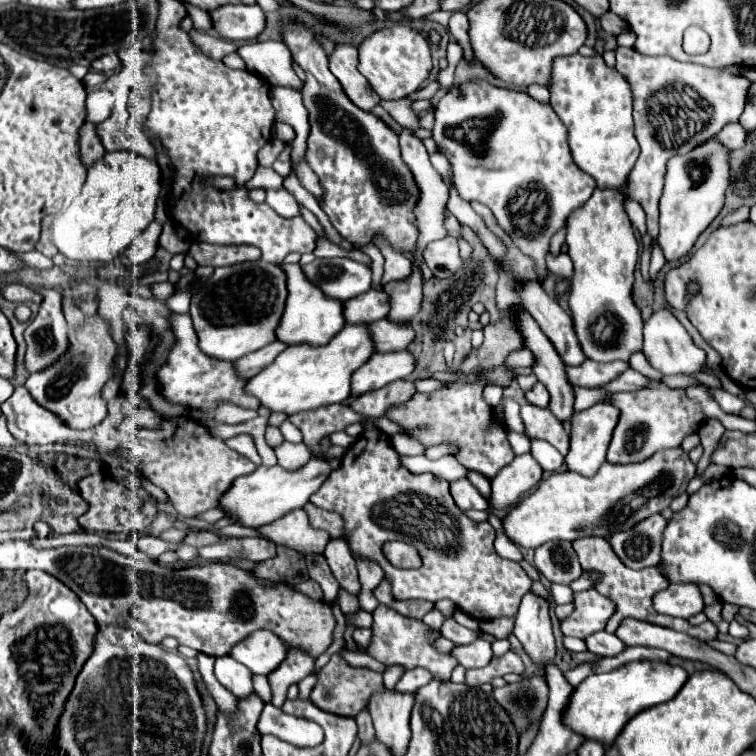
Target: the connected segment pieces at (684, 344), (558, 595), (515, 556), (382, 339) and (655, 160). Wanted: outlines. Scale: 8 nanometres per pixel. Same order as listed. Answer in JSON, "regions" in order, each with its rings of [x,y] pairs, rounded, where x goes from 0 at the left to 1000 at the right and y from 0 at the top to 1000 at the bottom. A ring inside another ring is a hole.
{"regions":[[[[869,410],[869,413],[864,413],[864,418],[858,423],[853,423],[851,442],[853,442],[851,468],[853,468],[856,479],[869,492],[874,492],[877,497],[888,497],[888,495],[925,495],[930,489],[930,481],[933,481],[933,474],[935,474],[933,466],[917,455],[911,439],[890,418],[888,410]]],[[[729,772],[729,783],[731,783],[731,791],[734,791],[734,799],[750,799],[758,788],[755,778],[745,775],[745,772]]],[[[647,683],[647,690],[653,697],[656,702],[656,712],[653,716],[653,725],[656,730],[660,730],[665,738],[673,738],[673,741],[692,741],[692,735],[689,735],[689,730],[684,730],[684,722],[679,720],[679,717],[673,717],[671,714],[671,709],[665,706],[665,693],[663,693],[663,688],[652,683]]],[[[515,421],[499,423],[488,431],[493,439],[493,450],[499,458],[499,466],[522,466],[522,463],[536,463],[538,455],[549,447],[549,439],[544,429],[528,429]]],[[[816,63],[816,93],[827,101],[837,122],[840,180],[848,193],[848,204],[829,238],[829,254],[851,272],[856,283],[856,307],[861,315],[869,315],[872,262],[885,209],[909,204],[919,193],[948,180],[959,164],[975,161],[996,108],[985,101],[901,82],[888,74],[848,74],[837,69],[837,63]]]]}

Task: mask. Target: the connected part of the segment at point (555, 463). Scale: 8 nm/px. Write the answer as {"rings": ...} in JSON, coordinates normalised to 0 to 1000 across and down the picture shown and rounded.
{"rings":[[[702,585],[702,601],[724,624],[737,624],[745,614],[745,603],[729,587],[721,585]]]}

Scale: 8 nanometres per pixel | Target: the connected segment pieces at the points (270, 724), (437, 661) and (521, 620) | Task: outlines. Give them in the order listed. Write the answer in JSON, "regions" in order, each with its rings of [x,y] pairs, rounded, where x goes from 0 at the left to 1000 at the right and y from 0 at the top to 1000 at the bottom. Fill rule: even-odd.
{"regions":[[[[351,931],[343,955],[340,968],[361,971],[388,987],[398,989],[414,989],[427,981],[427,963],[411,952],[396,952],[390,947],[377,947],[372,937],[364,937],[361,931]]],[[[499,802],[493,810],[493,828],[491,828],[493,844],[485,854],[485,865],[496,873],[501,873],[509,881],[530,881],[533,886],[546,886],[546,884],[562,884],[570,889],[573,899],[583,899],[591,902],[597,897],[597,889],[602,886],[602,881],[607,878],[604,870],[599,870],[597,865],[586,865],[581,862],[573,849],[578,844],[583,844],[581,833],[567,831],[560,820],[549,820],[549,817],[538,817],[530,815],[528,810],[522,810],[515,802]]],[[[697,783],[689,794],[689,804],[684,810],[684,823],[679,839],[692,852],[692,860],[708,878],[718,884],[734,870],[734,847],[729,836],[726,799],[702,783]]]]}

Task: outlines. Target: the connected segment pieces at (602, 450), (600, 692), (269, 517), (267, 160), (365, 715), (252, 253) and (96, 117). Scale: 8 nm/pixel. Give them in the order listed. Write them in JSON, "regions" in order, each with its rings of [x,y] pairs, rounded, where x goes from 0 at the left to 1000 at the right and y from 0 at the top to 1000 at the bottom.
{"regions":[[[[787,534],[771,545],[761,545],[755,556],[755,593],[753,601],[747,603],[747,611],[753,622],[769,624],[774,630],[784,630],[790,619],[800,611],[803,590],[808,585],[808,574],[816,563],[819,556],[819,542],[811,534]]],[[[858,873],[832,876],[821,884],[813,884],[806,892],[784,892],[761,910],[755,929],[745,942],[745,955],[753,963],[758,963],[758,968],[771,971],[776,979],[790,979],[800,987],[808,987],[824,966],[824,960],[840,944],[893,923],[893,918],[901,913],[909,897],[911,892],[901,881]]],[[[411,603],[409,611],[393,622],[377,622],[369,614],[366,616],[343,616],[335,627],[319,630],[308,638],[303,651],[292,659],[292,672],[313,688],[316,696],[337,698],[356,693],[366,685],[372,685],[377,677],[385,677],[388,672],[398,672],[406,667],[409,656],[419,651],[419,646],[430,638],[430,632],[438,627],[438,614],[427,603]]],[[[361,183],[356,190],[351,190],[351,193],[340,201],[340,217],[343,217],[343,220],[358,220],[358,217],[364,214],[364,209],[369,206],[372,196],[377,196],[377,188]]],[[[483,937],[483,942],[478,942],[478,947],[470,950],[470,955],[472,955],[472,960],[475,960],[475,979],[478,979],[478,984],[480,984],[480,981],[491,984],[491,981],[493,981],[493,979],[491,979],[491,974],[493,974],[493,958],[491,958],[488,939]]],[[[255,320],[250,336],[258,341],[261,349],[282,354],[345,341],[345,331],[335,325],[284,325],[274,320]]],[[[123,119],[115,124],[115,148],[118,148],[118,159],[131,164],[136,159],[142,159],[149,148],[149,124],[144,119]]]]}

